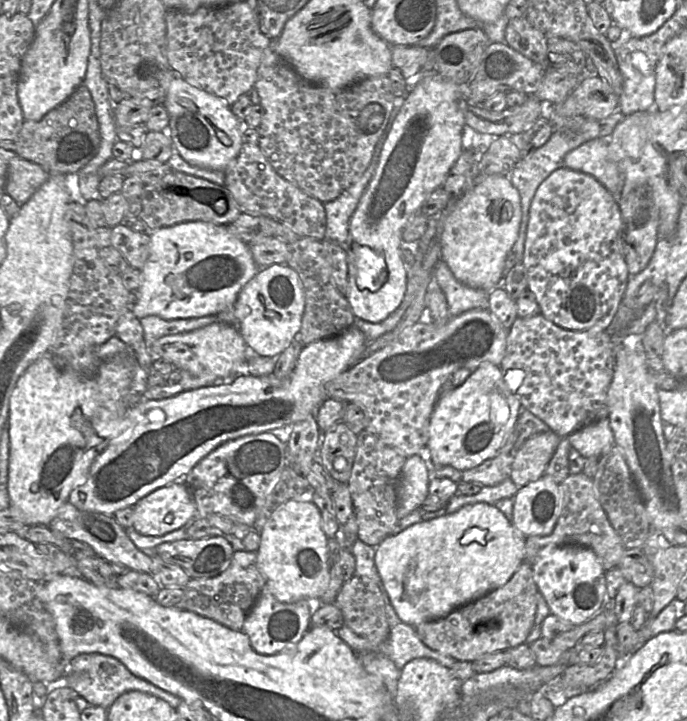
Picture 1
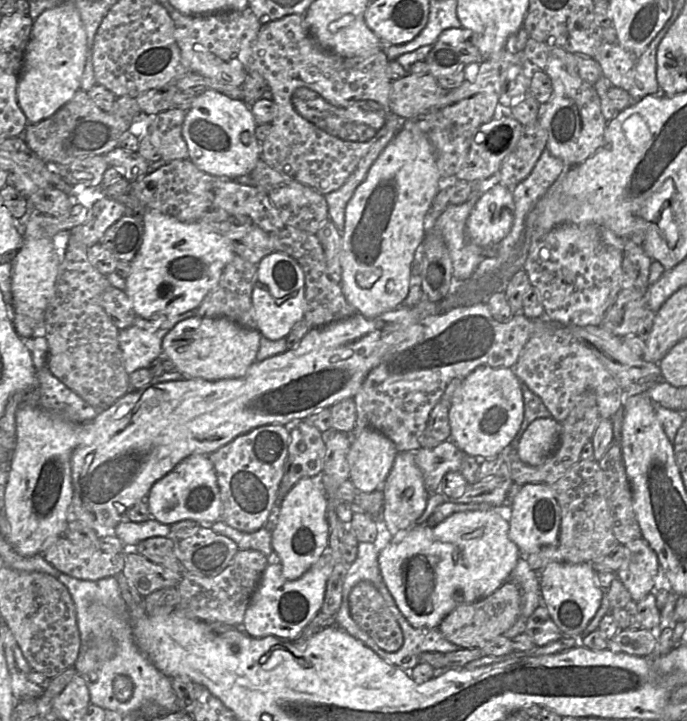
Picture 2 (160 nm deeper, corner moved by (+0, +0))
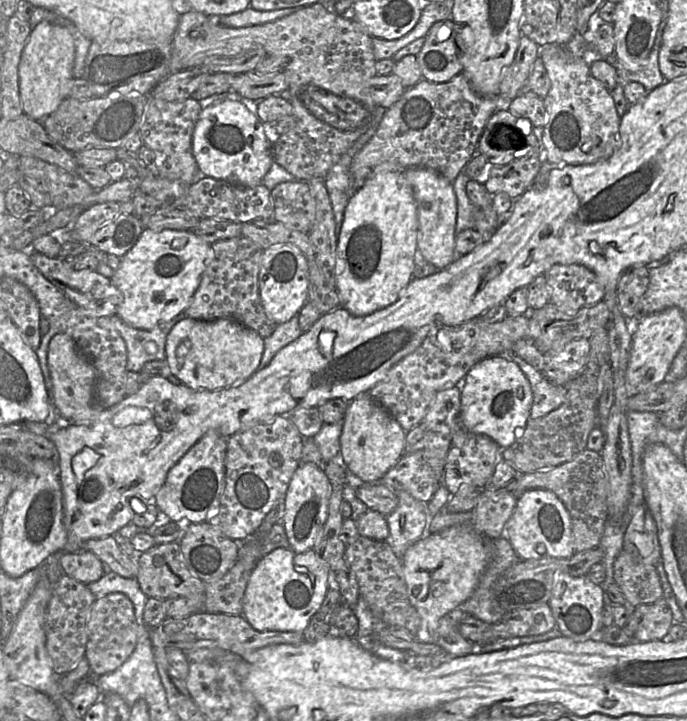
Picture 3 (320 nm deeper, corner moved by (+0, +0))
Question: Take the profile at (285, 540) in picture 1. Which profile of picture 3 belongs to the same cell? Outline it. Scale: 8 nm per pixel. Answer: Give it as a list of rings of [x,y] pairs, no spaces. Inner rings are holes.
[[[312,462],[301,463],[295,470],[290,481],[285,500],[283,526],[290,543],[290,549],[303,553],[313,549],[317,544],[323,526],[328,517],[328,504],[331,494],[331,484],[320,467]]]

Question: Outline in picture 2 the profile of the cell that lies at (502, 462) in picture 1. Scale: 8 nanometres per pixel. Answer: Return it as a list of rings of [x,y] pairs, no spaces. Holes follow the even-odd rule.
[[[451,440],[440,442],[432,448],[406,452],[415,453],[415,463],[422,473],[424,488],[428,495],[439,490],[439,484],[445,473],[460,471],[463,451]]]

